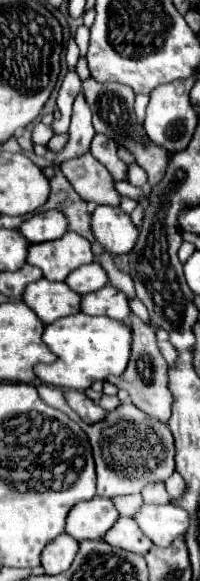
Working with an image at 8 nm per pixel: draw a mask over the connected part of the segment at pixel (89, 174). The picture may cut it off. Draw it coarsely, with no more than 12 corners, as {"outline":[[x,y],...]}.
{"outline":[[90,152],[60,170],[86,202],[120,204],[112,176]]}

